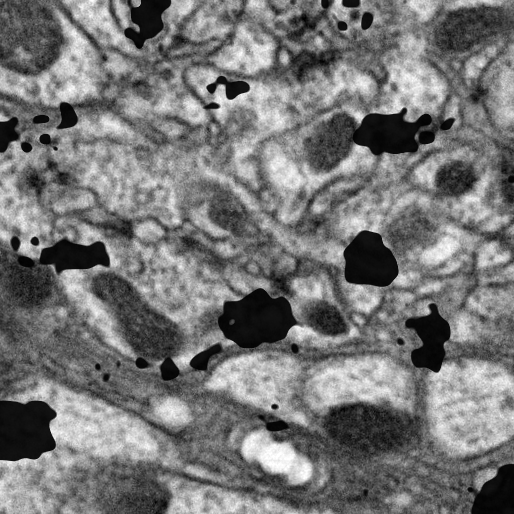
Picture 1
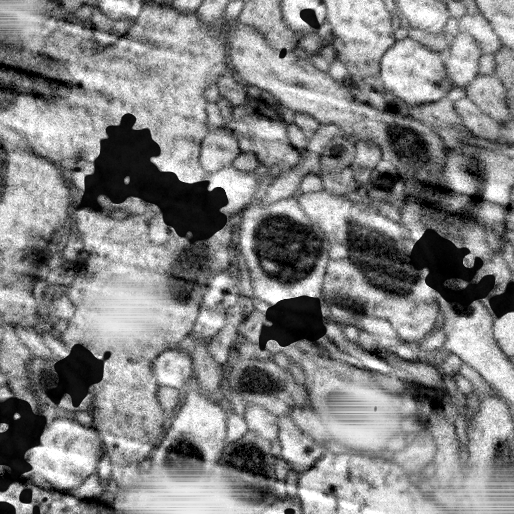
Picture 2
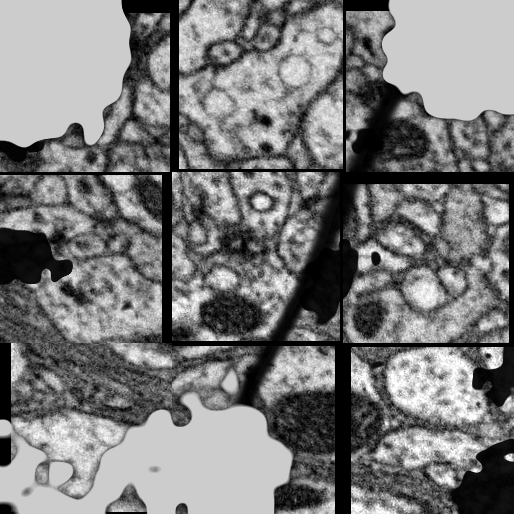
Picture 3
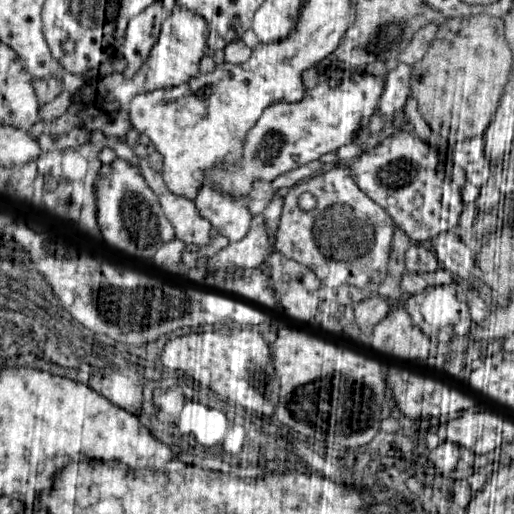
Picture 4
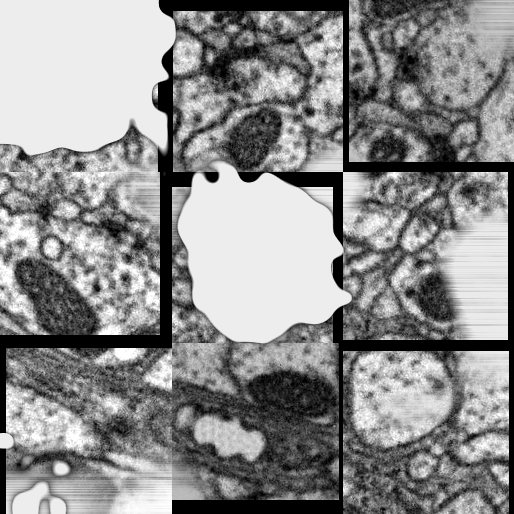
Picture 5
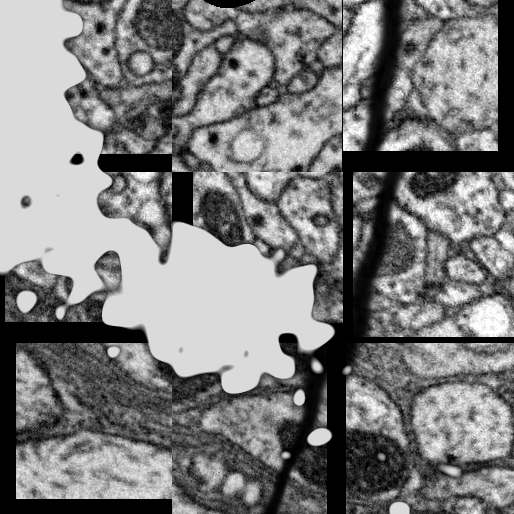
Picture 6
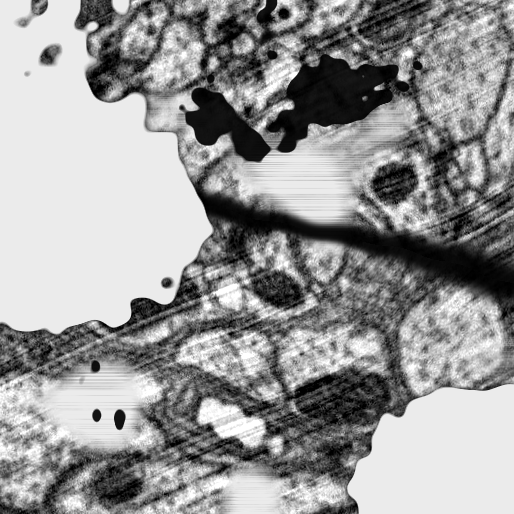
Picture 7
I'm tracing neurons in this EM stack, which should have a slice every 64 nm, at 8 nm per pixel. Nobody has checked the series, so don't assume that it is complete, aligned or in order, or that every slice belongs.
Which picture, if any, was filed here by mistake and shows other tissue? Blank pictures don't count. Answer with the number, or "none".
2

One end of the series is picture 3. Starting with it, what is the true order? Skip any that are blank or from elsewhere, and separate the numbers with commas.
3, 6, 4, 7, 1, 5

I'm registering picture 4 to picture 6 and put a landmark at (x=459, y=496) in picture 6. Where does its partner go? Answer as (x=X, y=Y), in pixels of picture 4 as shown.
(x=442, y=442)

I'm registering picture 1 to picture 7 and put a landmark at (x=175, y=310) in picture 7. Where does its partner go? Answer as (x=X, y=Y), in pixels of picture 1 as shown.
(x=212, y=337)

